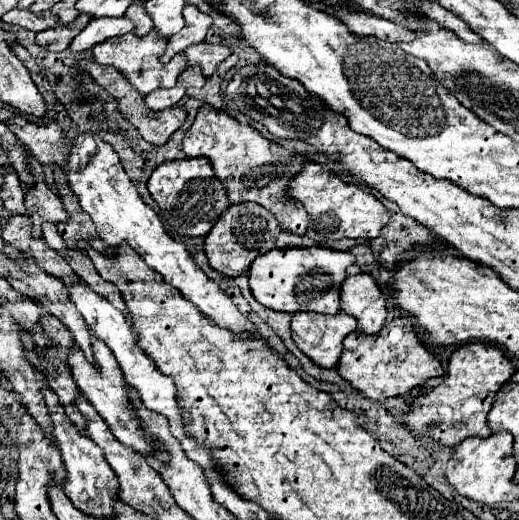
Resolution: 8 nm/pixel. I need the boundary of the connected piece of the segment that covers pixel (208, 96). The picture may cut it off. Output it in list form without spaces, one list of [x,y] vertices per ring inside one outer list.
[[[232,54],[228,60],[224,60],[220,64],[220,68],[216,70],[216,74],[210,76],[202,88],[190,88],[188,90],[188,96],[194,96],[194,98],[198,98],[198,100],[202,100],[202,102],[218,108],[218,110],[224,108],[224,98],[220,94],[220,84],[222,84],[222,78],[226,76],[226,72],[230,68],[234,68],[236,64],[238,64],[238,56]]]

